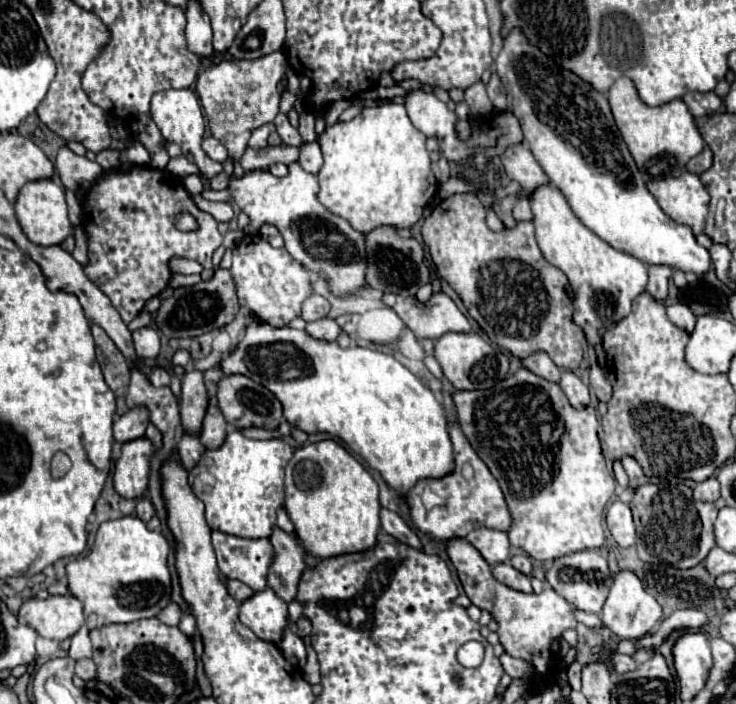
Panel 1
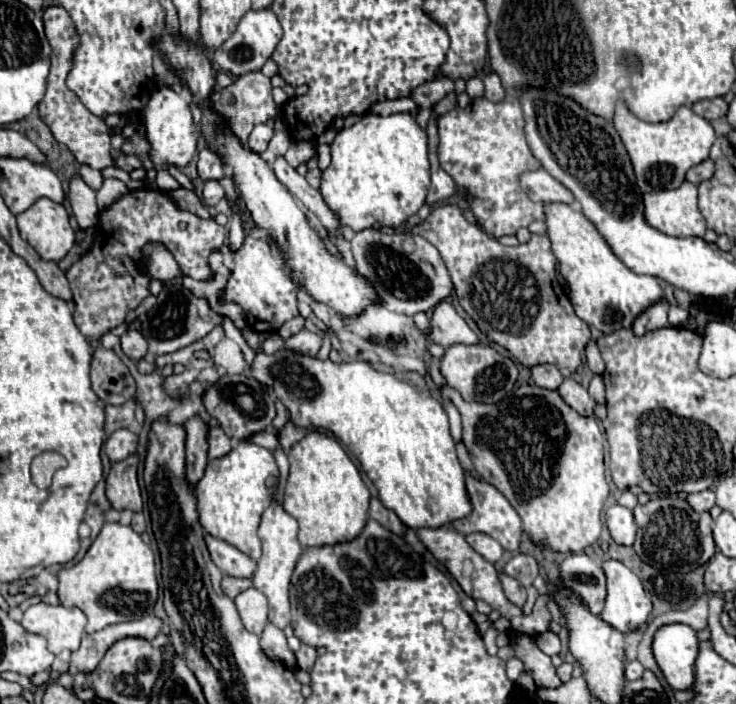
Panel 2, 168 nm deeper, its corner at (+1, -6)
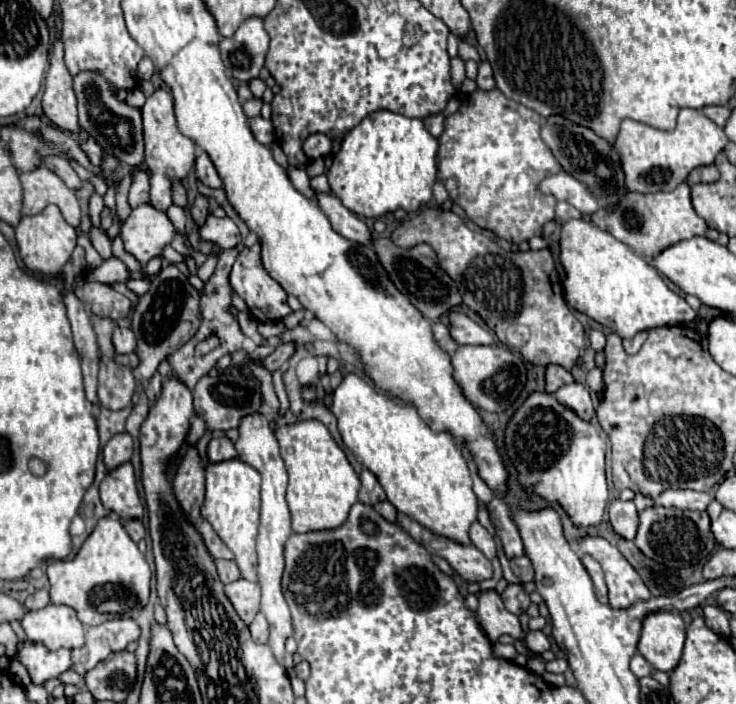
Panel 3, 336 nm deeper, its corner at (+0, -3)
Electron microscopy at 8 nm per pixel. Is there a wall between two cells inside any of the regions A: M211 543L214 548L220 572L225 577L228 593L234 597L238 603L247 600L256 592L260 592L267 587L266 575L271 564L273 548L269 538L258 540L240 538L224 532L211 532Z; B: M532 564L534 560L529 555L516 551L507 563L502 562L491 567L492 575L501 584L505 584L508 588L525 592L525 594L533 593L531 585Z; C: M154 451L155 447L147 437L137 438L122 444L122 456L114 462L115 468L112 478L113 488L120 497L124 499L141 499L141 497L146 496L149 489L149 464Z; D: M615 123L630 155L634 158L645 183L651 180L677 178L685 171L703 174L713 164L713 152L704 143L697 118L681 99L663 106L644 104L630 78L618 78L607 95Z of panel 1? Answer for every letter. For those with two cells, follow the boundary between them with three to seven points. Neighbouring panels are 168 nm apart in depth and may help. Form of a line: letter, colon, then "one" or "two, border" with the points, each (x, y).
A: two, border (225, 579), (239, 579), (254, 592)
B: two, border (507, 562), (519, 570), (530, 576)
C: one
D: two, border (706, 145), (685, 165), (687, 170)

